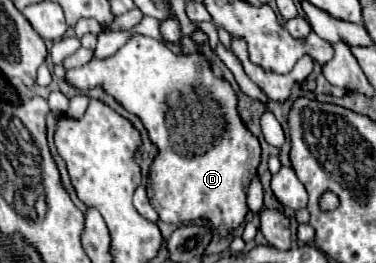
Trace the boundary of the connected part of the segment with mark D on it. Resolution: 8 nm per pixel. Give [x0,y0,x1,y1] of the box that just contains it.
[64,34,260,234]

